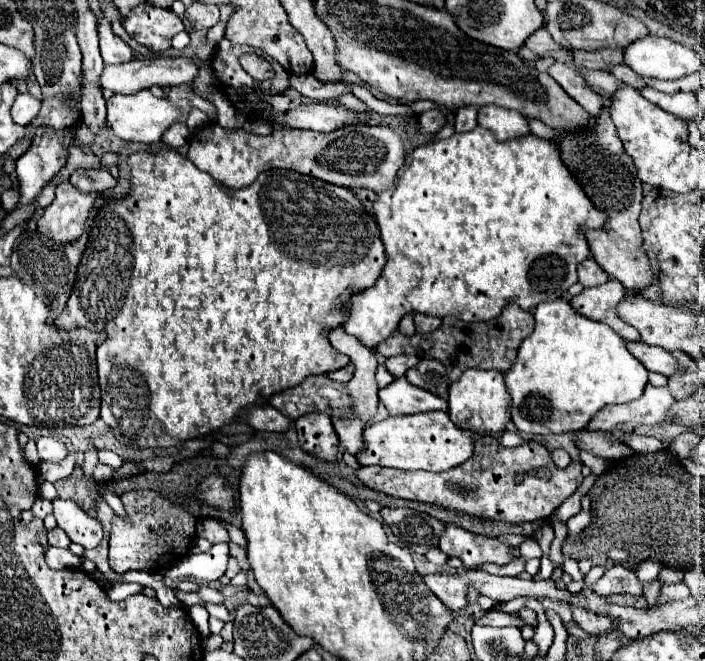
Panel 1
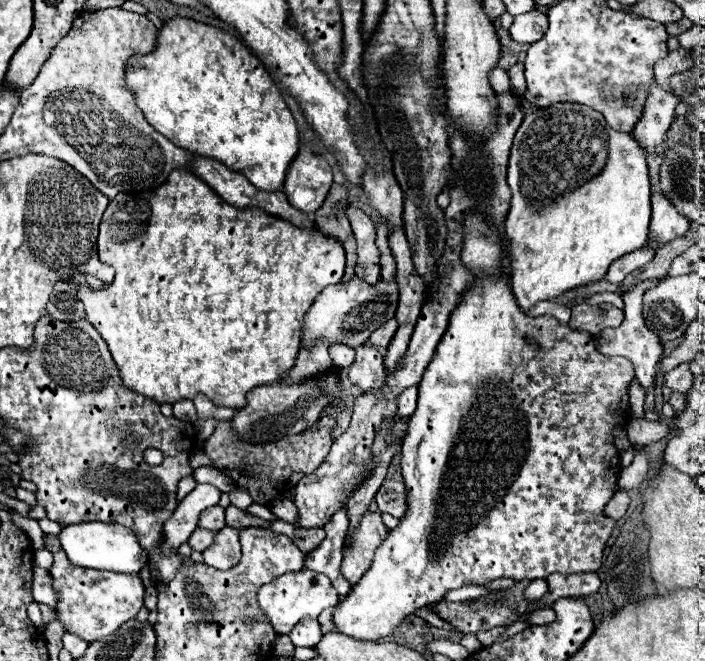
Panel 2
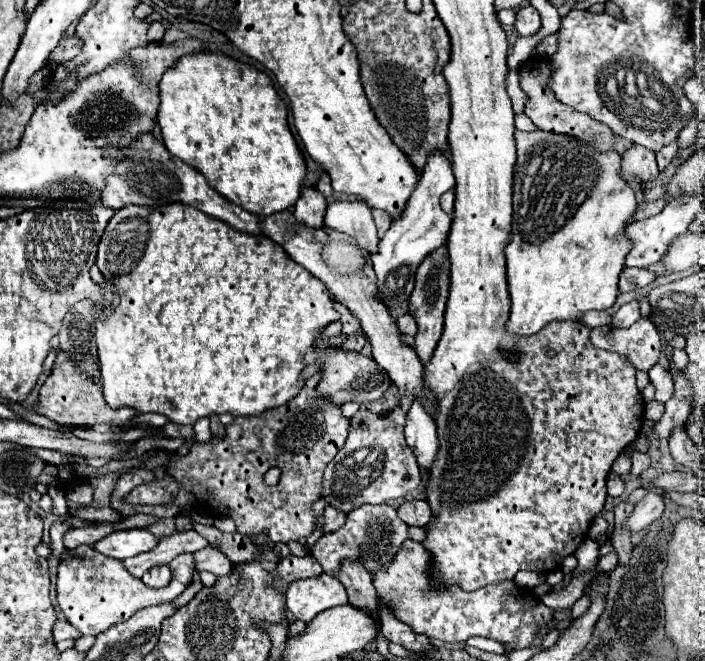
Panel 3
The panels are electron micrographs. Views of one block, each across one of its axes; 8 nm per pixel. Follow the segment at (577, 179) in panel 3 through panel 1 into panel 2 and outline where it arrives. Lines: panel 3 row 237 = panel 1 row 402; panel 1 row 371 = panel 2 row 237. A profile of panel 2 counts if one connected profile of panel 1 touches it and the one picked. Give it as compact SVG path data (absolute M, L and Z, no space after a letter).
M556 102L552 106L546 108L538 108L532 114L528 114L522 122L522 126L518 128L516 136L514 136L514 146L512 146L512 154L510 154L510 164L508 164L508 186L512 190L512 204L510 204L510 212L506 216L506 236L512 242L512 292L516 296L516 302L520 308L530 310L534 306L534 302L540 300L550 300L558 294L564 294L570 288L594 282L594 280L602 280L608 266L624 256L630 254L634 250L640 250L646 240L648 240L648 224L650 224L650 176L648 176L648 160L646 160L646 150L640 148L640 144L634 140L632 134L628 132L618 132L612 130L606 122L604 116L596 110L592 110L590 106L584 104L576 104L576 102Z

